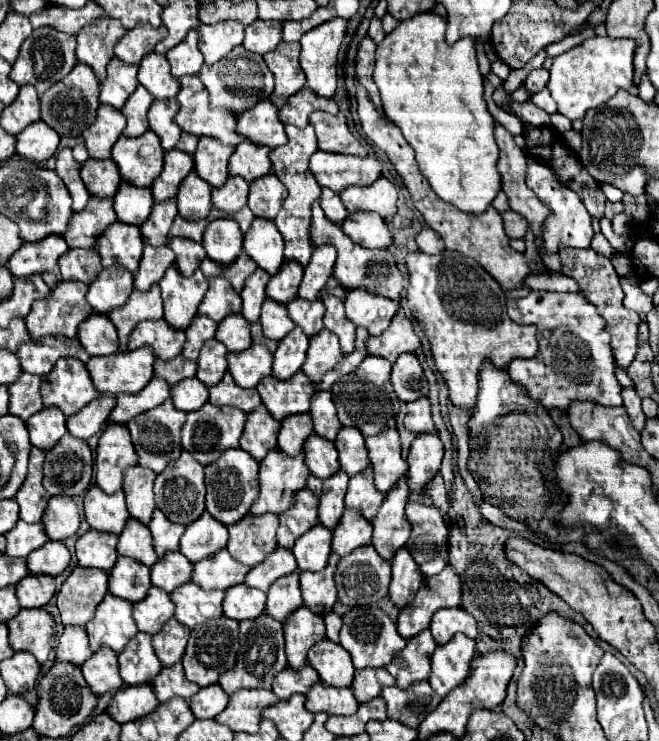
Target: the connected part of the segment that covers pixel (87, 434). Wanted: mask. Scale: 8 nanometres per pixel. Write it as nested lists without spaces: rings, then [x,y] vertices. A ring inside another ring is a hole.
[[[106,393],[98,395],[94,401],[90,401],[90,405],[86,405],[86,409],[80,409],[78,415],[66,419],[68,433],[82,441],[100,433],[104,429],[106,417],[112,413],[114,405],[116,405],[116,397],[110,397]]]

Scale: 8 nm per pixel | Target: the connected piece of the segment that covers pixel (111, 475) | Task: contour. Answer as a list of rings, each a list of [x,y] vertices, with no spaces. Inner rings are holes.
[[[106,425],[96,449],[96,485],[106,493],[122,489],[124,471],[138,465],[138,453],[126,425]]]

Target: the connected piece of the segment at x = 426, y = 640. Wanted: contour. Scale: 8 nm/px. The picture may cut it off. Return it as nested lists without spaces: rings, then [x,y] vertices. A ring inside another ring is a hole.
[[[422,631],[420,637],[412,637],[394,663],[386,665],[388,673],[396,679],[396,687],[408,689],[412,683],[426,681],[430,675],[430,655],[434,649],[436,643],[430,631]]]

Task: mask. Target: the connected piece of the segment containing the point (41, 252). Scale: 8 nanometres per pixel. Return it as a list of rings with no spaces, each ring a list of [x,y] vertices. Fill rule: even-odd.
[[[46,237],[46,241],[38,241],[38,245],[34,243],[24,243],[8,261],[8,269],[14,277],[30,277],[36,273],[44,273],[44,271],[52,271],[58,265],[58,259],[68,251],[68,245],[64,241],[64,237]]]

